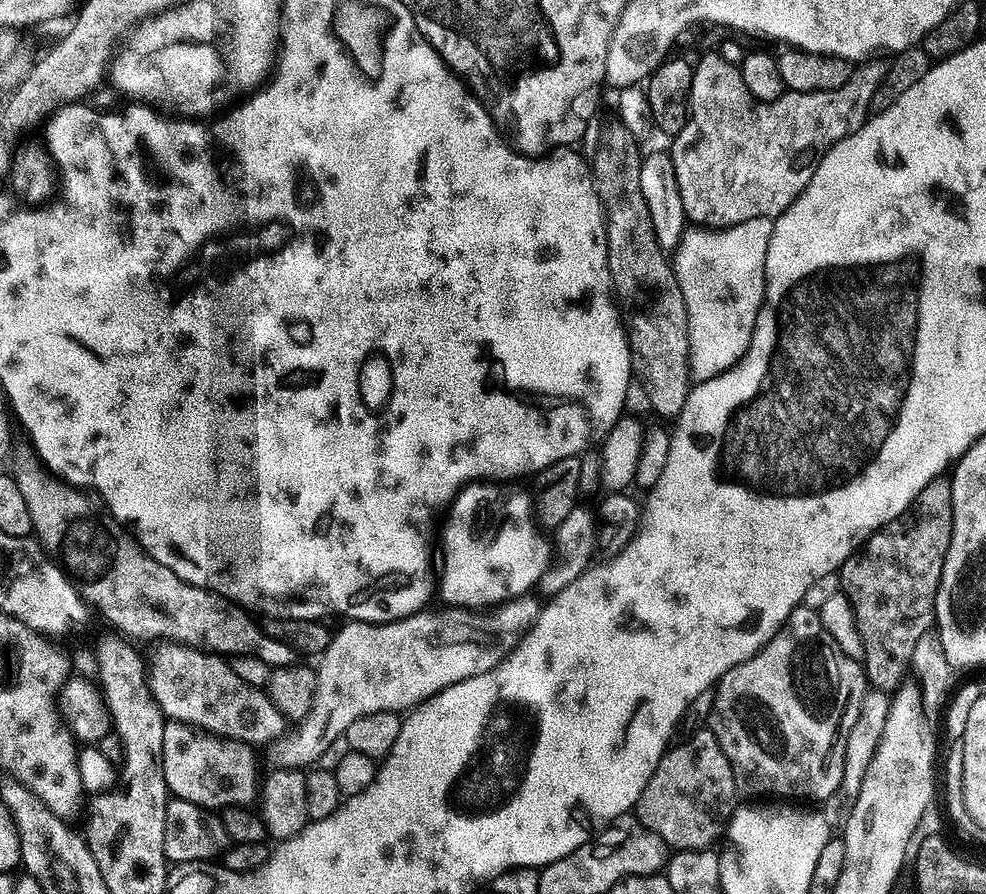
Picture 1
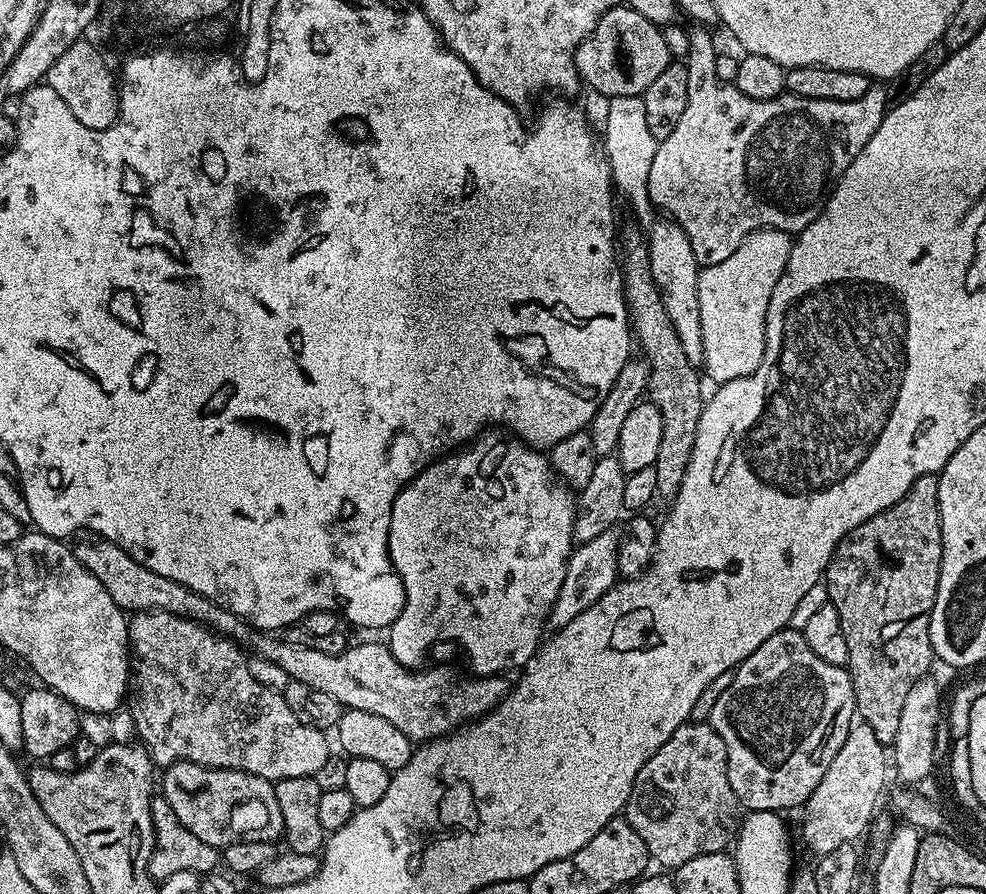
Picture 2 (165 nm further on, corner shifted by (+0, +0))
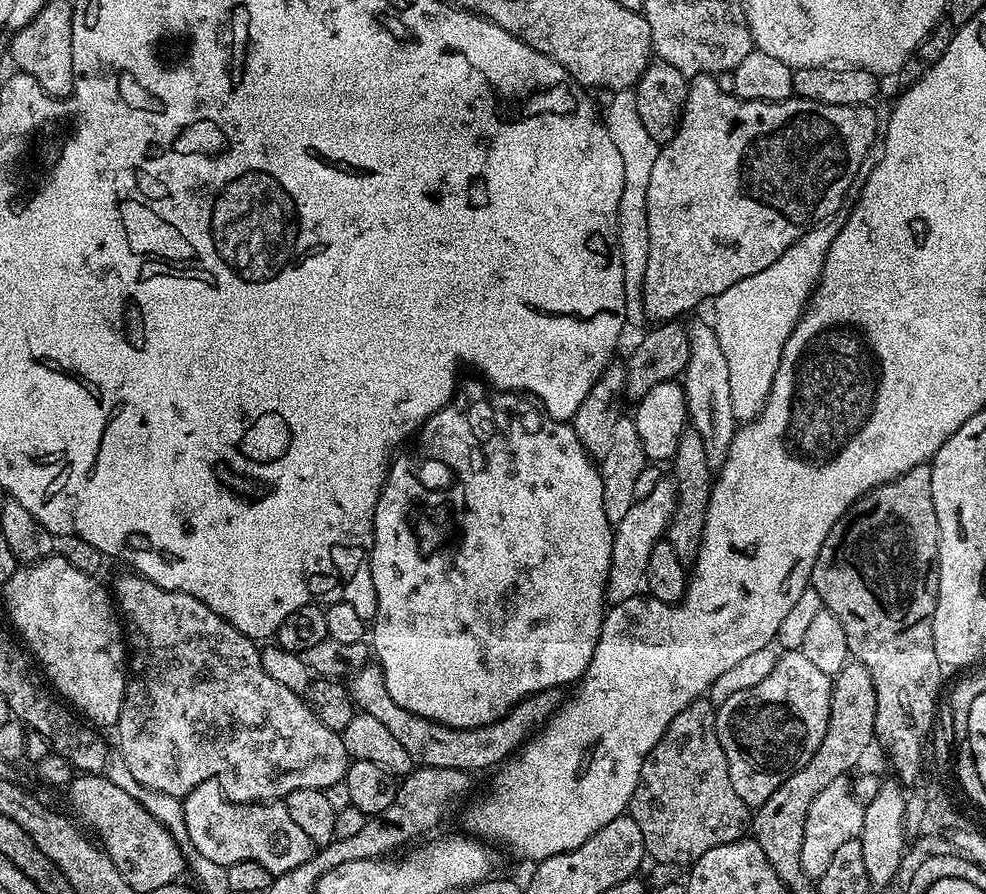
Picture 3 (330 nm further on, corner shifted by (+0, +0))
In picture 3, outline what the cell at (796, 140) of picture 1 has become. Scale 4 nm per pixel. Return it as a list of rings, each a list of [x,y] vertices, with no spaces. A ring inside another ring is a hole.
[[[705,74],[703,76],[691,77],[688,86],[688,97],[684,103],[684,113],[680,119],[680,125],[678,130],[674,134],[674,138],[669,144],[661,147],[658,158],[654,162],[654,170],[650,170],[650,190],[646,190],[646,222],[650,226],[650,259],[646,262],[646,278],[644,279],[644,314],[649,321],[652,322],[672,322],[680,316],[683,312],[688,312],[691,308],[699,306],[703,300],[711,301],[713,298],[723,294],[727,288],[734,286],[734,282],[742,282],[742,278],[750,278],[750,274],[758,274],[758,270],[764,270],[766,266],[770,266],[770,262],[774,262],[784,253],[791,244],[798,238],[802,238],[810,231],[811,228],[823,225],[827,216],[832,216],[840,208],[840,203],[844,200],[844,195],[848,192],[848,187],[852,183],[857,183],[858,177],[861,175],[860,167],[864,164],[864,159],[868,156],[868,151],[872,148],[872,143],[877,143],[878,140],[878,128],[876,132],[876,112],[875,107],[859,104],[858,106],[830,106],[829,104],[823,104],[822,102],[810,102],[809,100],[802,100],[799,98],[793,98],[791,100],[780,100],[777,104],[768,104],[764,100],[741,100],[739,96],[735,94],[729,94],[718,90],[718,85],[715,82],[715,75]]]

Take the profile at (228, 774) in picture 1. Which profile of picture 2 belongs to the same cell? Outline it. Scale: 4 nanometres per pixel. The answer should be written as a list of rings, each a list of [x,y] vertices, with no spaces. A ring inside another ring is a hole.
[[[179,760],[163,769],[162,798],[178,814],[178,822],[202,842],[222,850],[239,840],[276,842],[284,835],[282,813],[275,797],[275,783],[242,770],[207,768],[189,760]]]

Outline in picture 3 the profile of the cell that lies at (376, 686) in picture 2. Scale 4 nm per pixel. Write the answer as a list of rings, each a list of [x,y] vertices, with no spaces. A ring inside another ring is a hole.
[[[369,662],[361,672],[351,677],[350,691],[352,703],[357,709],[368,712],[370,718],[378,718],[378,722],[383,722],[389,728],[390,734],[394,734],[394,738],[402,742],[406,754],[410,754],[417,765],[425,768],[453,768],[469,774],[476,774],[479,768],[492,770],[503,764],[509,756],[524,747],[525,740],[548,723],[548,717],[562,703],[559,691],[537,692],[535,696],[527,696],[494,722],[483,724],[480,728],[462,729],[435,724],[433,720],[427,720],[424,716],[398,706],[398,702],[390,698],[382,670],[375,662]]]

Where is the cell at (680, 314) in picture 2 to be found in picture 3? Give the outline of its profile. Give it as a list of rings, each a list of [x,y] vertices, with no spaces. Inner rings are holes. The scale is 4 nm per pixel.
[[[696,320],[687,325],[686,335],[688,361],[682,373],[682,387],[684,401],[688,403],[690,428],[702,438],[709,468],[719,470],[738,427],[734,406],[730,402],[730,369],[716,337],[716,329],[709,321],[707,324],[704,320]]]

